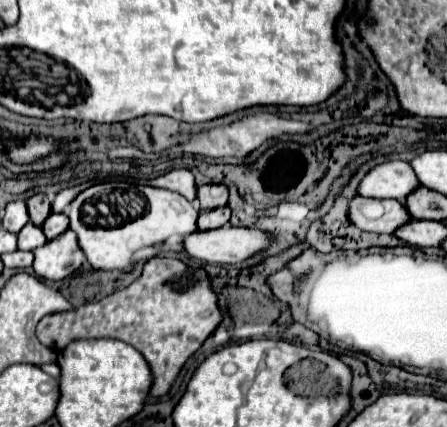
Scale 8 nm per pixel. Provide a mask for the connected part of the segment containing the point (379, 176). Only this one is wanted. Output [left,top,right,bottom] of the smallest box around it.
[358,161,418,199]

